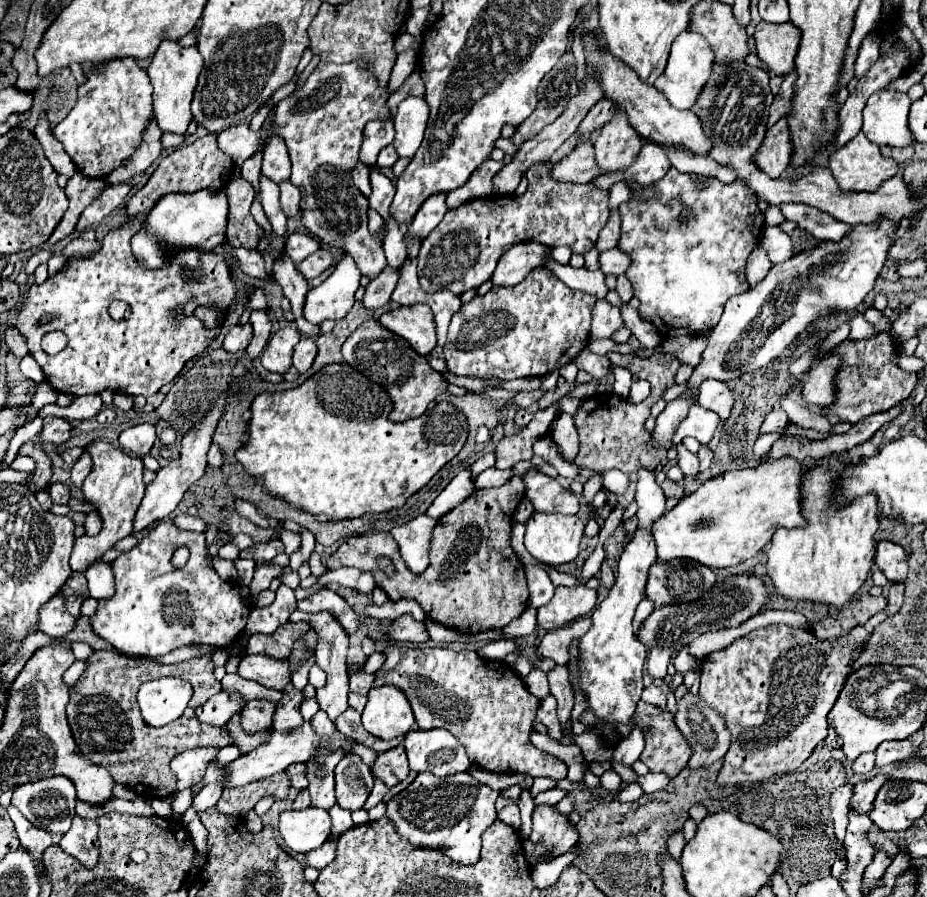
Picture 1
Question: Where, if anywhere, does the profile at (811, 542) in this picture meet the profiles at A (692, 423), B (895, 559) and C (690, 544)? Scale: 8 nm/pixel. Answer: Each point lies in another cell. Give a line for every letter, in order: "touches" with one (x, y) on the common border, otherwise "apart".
A: apart
B: touches (874, 555)
C: touches (803, 510)

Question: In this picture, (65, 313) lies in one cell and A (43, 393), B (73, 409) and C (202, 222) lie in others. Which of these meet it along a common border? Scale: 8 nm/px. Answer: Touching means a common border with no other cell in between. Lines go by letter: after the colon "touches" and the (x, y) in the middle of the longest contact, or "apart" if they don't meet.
A: touches (52, 386)
B: touches (86, 394)
C: touches (168, 263)

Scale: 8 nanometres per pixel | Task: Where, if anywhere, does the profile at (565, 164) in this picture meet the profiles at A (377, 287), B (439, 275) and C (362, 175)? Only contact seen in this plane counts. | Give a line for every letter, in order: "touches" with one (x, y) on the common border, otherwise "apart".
A: apart
B: touches (563, 181)
C: apart

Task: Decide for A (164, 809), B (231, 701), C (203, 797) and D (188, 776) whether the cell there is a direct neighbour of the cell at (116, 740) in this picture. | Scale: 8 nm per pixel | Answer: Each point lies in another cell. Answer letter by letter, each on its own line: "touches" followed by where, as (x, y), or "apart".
A: touches (159, 797)
B: touches (206, 722)
C: apart
D: touches (181, 752)

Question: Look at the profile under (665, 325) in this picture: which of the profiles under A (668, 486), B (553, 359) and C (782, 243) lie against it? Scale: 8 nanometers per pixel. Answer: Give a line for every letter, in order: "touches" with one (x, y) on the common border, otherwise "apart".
A: apart
B: apart
C: touches (760, 233)

